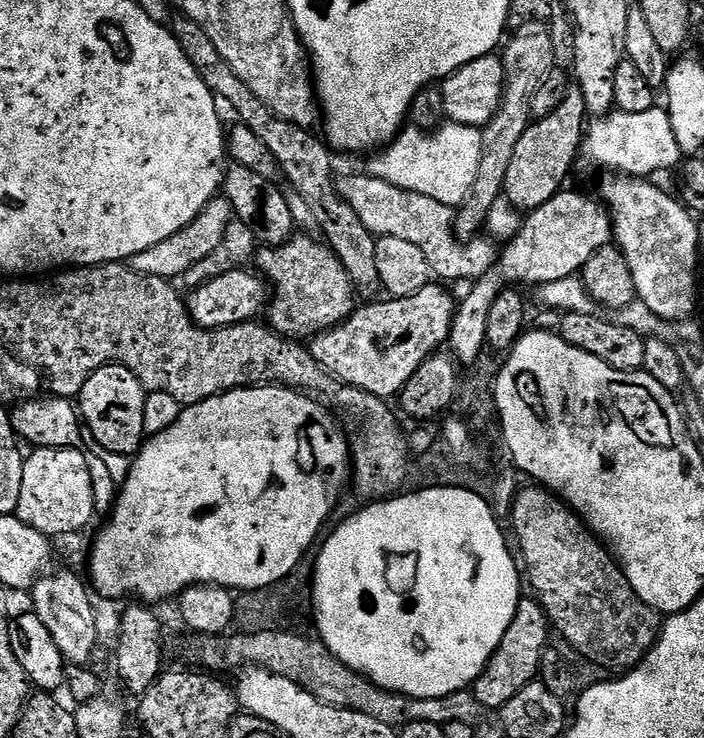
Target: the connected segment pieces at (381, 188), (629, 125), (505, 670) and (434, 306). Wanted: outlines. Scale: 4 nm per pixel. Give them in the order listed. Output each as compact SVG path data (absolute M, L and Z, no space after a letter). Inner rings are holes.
M367 174L348 176L344 181L341 179L338 187L340 196L346 202L350 202L354 214L362 218L362 226L366 226L366 230L370 230L377 238L403 238L405 242L418 246L418 250L426 254L426 262L430 266L432 276L441 281L475 282L492 271L497 262L498 248L491 239L473 238L461 242L454 227L455 211L449 205L434 202L434 198L426 198L426 194L414 194L410 190L390 186L390 182L382 182L382 178L374 178Z
M660 106L646 110L646 114L613 110L603 118L593 119L587 125L582 152L594 163L608 168L604 170L637 178L652 178L655 172L666 171L672 159L681 155L678 145L673 143L668 113Z
M521 598L506 634L502 634L502 642L498 642L498 650L494 650L490 662L470 689L483 709L498 710L506 706L506 702L510 702L514 694L518 694L527 684L537 679L542 654L550 644L548 632L550 633L548 615L545 614L539 600Z
M430 282L418 290L418 294L388 298L385 304L368 302L365 308L357 307L338 326L311 337L314 358L341 384L349 384L381 398L395 397L406 382L410 382L424 359L441 351L451 337L457 301L439 286L444 287Z

